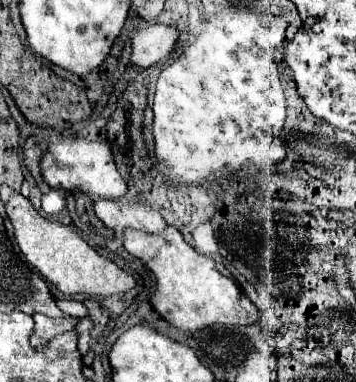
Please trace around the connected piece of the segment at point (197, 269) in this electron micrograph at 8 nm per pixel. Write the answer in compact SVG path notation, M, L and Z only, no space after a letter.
M166 227L162 233L144 233L138 229L124 231L124 249L144 261L156 277L156 291L150 299L152 307L174 327L198 331L214 323L252 325L258 321L258 309L248 301L230 271L212 257L196 253L176 227Z

